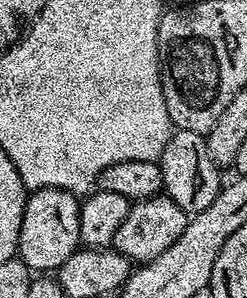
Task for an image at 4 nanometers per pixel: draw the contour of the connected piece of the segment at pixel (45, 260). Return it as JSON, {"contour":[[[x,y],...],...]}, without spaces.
{"contour":[[[42,188],[31,191],[24,203],[18,256],[33,272],[56,272],[81,245],[81,199],[68,190]]]}

